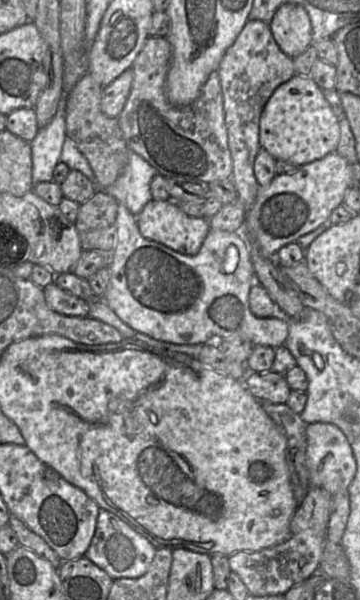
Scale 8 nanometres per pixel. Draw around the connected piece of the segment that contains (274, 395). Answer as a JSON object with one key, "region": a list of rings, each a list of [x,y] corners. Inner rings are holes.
{"region":[[[272,370],[260,373],[249,372],[243,383],[257,400],[272,403],[285,403],[291,392],[284,375]]]}

